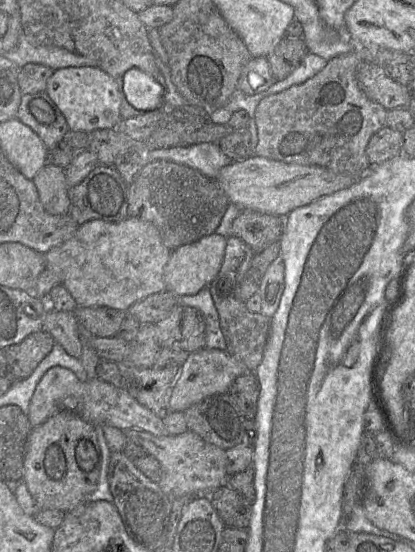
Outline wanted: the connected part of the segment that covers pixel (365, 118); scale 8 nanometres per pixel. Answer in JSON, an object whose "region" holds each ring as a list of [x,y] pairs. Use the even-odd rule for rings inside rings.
{"region":[[[356,51],[327,61],[327,65],[313,78],[275,94],[264,97],[255,113],[258,145],[255,154],[272,160],[305,166],[322,166],[335,173],[361,178],[370,169],[366,147],[370,138],[387,126],[387,110],[370,100],[360,89],[356,72],[364,61]]]}

